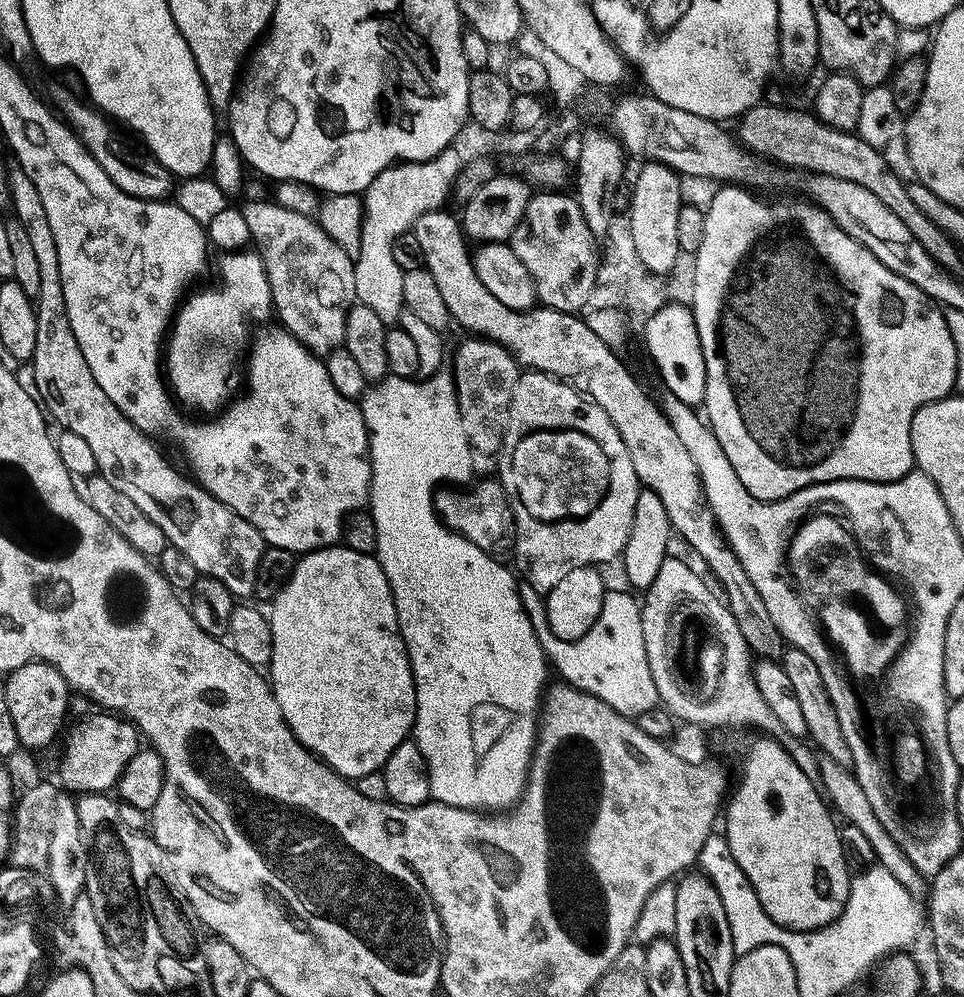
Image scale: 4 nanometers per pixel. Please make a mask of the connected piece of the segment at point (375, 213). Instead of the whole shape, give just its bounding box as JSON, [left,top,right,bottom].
[356,148,465,314]

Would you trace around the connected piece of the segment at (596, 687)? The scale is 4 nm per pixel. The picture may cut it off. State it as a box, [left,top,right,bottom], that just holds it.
[536,591,661,718]

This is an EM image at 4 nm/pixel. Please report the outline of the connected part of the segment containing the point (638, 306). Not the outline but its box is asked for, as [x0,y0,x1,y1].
[587,214,667,332]

